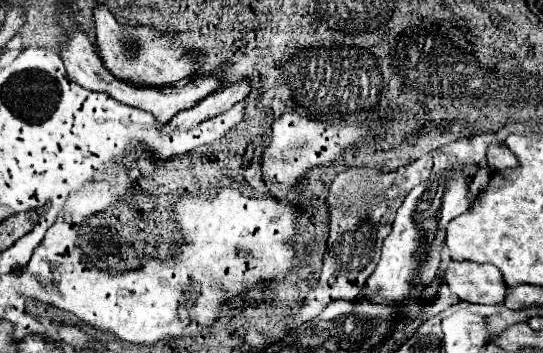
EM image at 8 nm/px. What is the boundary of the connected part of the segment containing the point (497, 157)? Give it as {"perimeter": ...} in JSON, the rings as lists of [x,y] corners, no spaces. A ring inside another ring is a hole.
{"perimeter":[[[492,143],[488,147],[488,155],[486,157],[488,157],[488,167],[492,171],[496,171],[496,169],[512,169],[512,167],[518,165],[514,153],[502,143]]]}

